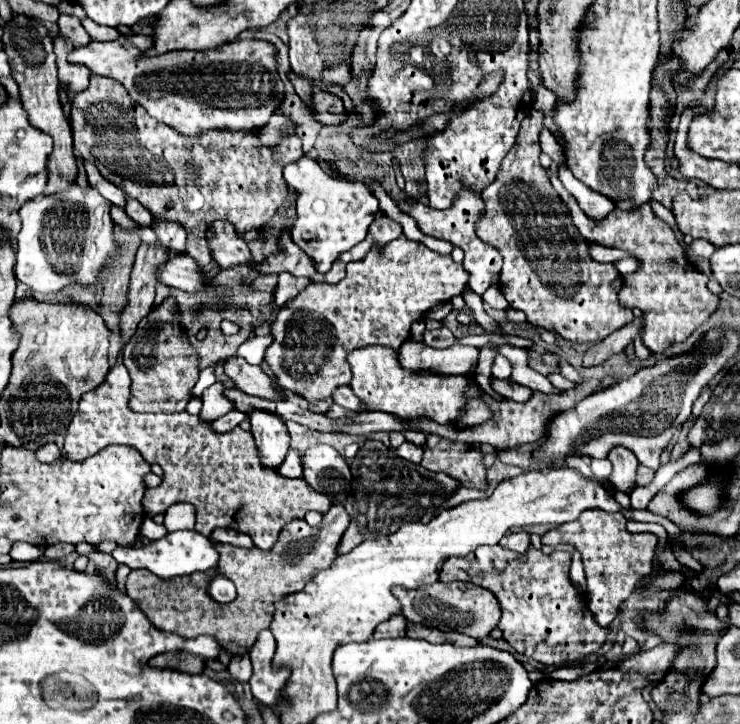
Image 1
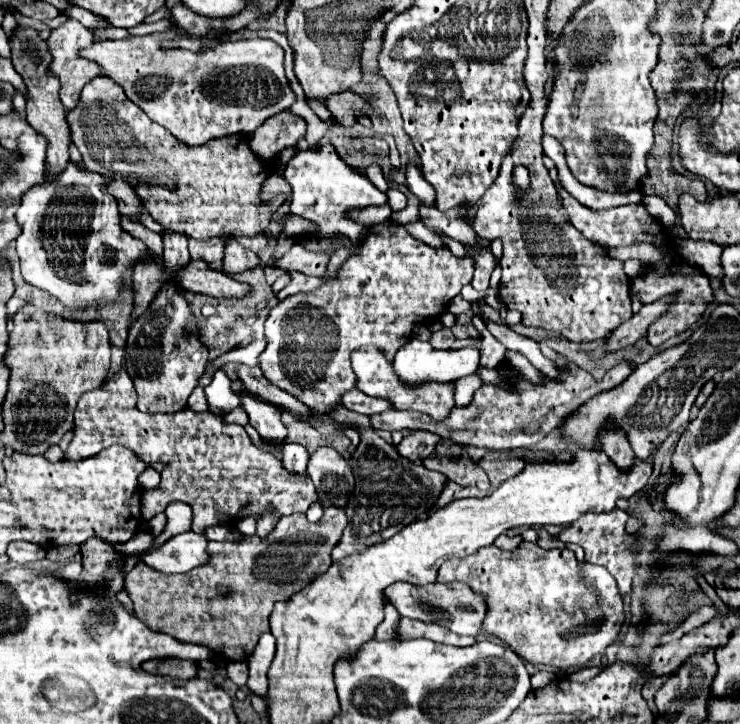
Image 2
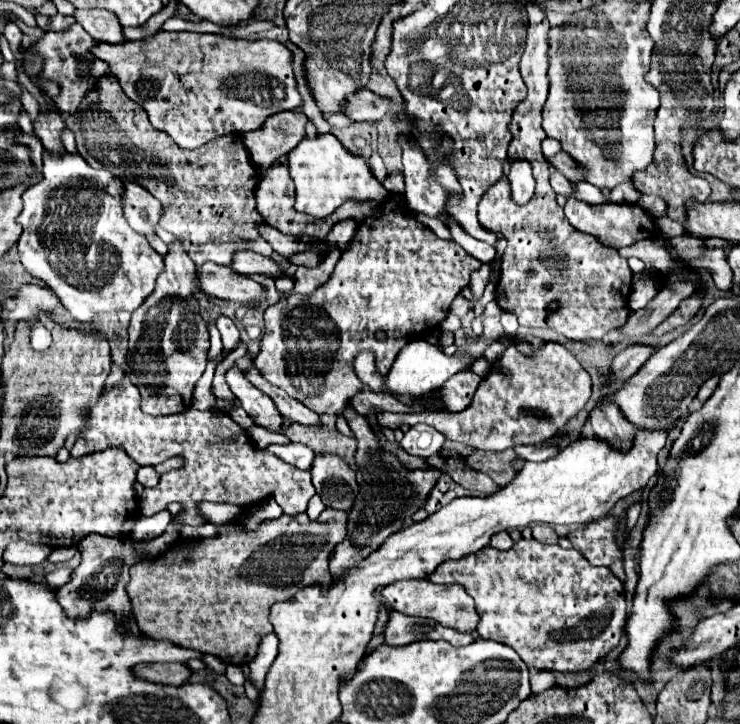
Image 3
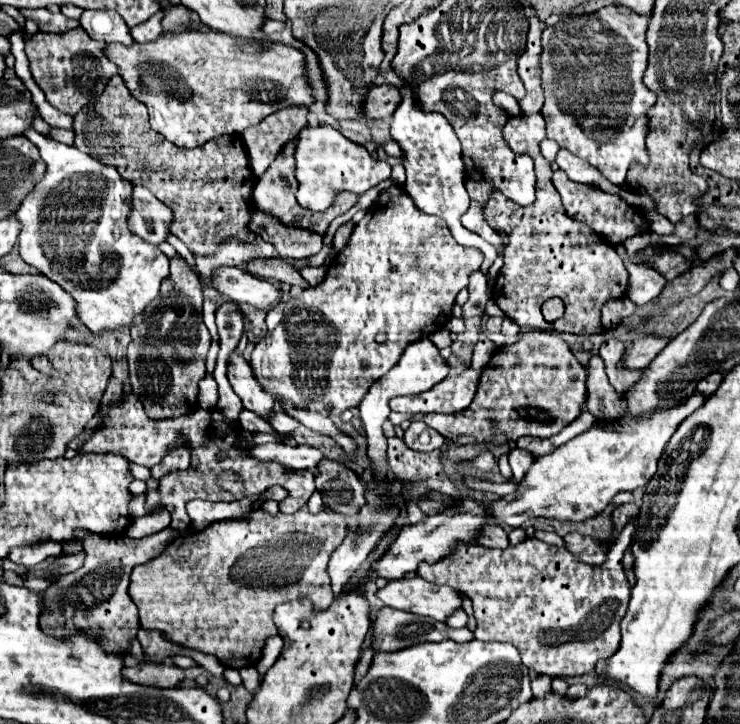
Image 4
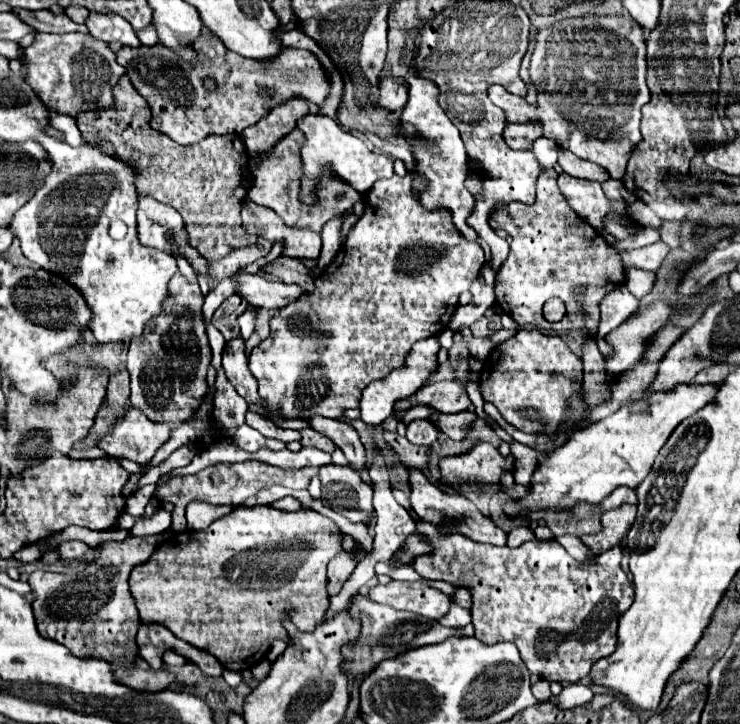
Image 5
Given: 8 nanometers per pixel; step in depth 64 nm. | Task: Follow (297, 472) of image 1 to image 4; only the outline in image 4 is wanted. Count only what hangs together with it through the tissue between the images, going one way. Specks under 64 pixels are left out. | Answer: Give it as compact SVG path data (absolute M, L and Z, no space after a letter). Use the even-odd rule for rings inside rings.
M278 442L260 444L254 448L254 452L250 450L248 456L258 458L262 462L278 462L288 468L304 468L304 470L312 470L316 468L316 464L320 464L320 460L324 460L324 454L318 448L312 448L312 446L292 448Z

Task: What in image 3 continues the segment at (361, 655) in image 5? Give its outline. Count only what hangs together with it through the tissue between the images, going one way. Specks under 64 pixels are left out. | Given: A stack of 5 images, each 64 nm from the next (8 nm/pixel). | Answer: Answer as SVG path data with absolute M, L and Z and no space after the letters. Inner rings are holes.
M392 610L384 626L384 644L406 646L418 640L446 640L452 646L466 646L474 642L474 636L466 632L456 632L454 628L444 628L434 620L404 616L402 612Z

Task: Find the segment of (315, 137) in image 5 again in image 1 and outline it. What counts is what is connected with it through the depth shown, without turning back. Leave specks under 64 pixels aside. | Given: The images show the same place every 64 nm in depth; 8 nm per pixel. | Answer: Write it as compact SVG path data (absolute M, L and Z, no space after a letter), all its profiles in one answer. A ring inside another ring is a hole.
M302 156L284 168L284 180L296 190L298 220L292 228L292 240L314 260L320 274L328 272L338 254L350 250L368 234L372 214L378 210L374 192L354 180L346 180L336 170L326 170L320 160Z

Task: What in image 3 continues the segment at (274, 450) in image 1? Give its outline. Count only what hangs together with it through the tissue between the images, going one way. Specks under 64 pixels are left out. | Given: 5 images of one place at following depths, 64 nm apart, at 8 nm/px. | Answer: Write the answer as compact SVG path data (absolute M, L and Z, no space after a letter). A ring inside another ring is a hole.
M234 364L226 372L226 382L228 382L232 394L240 400L240 406L254 418L254 422L258 426L264 426L272 432L280 430L282 416L280 416L278 408L274 406L274 400L270 396L266 396L264 392L260 392L256 386L252 386L246 372L240 370L238 364Z

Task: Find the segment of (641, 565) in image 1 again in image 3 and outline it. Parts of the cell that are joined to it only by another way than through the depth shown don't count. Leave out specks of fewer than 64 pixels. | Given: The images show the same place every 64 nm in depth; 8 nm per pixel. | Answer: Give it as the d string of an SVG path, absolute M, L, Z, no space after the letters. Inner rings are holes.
M600 518L588 524L584 530L574 530L568 534L568 538L582 548L582 556L590 564L608 566L620 580L624 580L622 570L622 552L614 544L614 518Z

